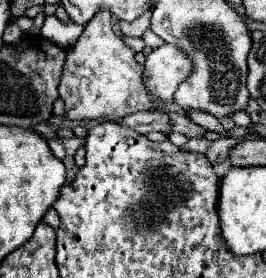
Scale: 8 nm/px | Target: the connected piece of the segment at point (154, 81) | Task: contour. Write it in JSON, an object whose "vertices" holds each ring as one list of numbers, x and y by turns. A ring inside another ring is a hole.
{"vertices":[[164,44,152,50,144,62,144,86,162,104,174,106,174,92,192,70,190,58,176,46]]}

